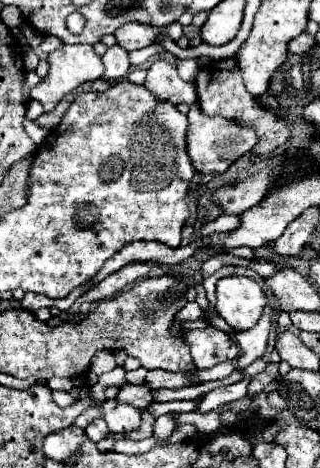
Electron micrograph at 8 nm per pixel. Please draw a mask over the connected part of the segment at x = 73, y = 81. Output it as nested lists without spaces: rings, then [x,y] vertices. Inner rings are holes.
[[[63,45],[61,49],[57,49],[49,55],[49,65],[51,65],[51,69],[49,69],[47,77],[43,77],[43,81],[31,89],[31,99],[39,101],[43,105],[45,113],[53,111],[55,105],[67,93],[75,91],[79,85],[83,85],[87,81],[103,79],[103,63],[101,63],[101,57],[93,51],[93,45]]]

